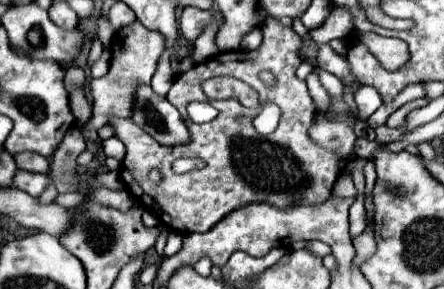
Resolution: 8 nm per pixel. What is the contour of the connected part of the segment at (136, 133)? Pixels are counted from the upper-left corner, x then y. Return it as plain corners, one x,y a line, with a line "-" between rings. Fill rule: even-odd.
266,18
264,40
260,48
252,52
222,52
206,60
204,64
180,74
174,80
168,98
178,108
182,118
186,118
186,128
190,132
188,144
164,148
162,144
156,144
156,140
152,140
142,128
136,128
130,118
110,120
108,124
114,128
114,136
126,146
126,156
122,162
124,168
120,170
124,188
130,190
130,194
142,204
148,204
164,226
180,234
208,232
228,212
258,200
274,204
278,208
288,208
290,204
324,202
330,196
340,174
340,158
316,146
308,138
314,104
308,94
306,82
296,78
296,68
302,62
300,50
302,40
292,30
292,26
280,24
276,18
-
264,70
274,74
276,82
272,86
260,80
258,74
-
216,76
234,76
250,84
260,94
260,106
264,106
266,102
274,102
282,110
278,128
270,136
260,136
252,126
252,116
256,116
260,108
234,108
234,104
228,104
228,100
208,100
202,92
202,82
-
194,100
210,102
214,108
218,108
218,118
206,124
194,124
186,116
186,106
-
176,158
200,158
206,162
206,166
186,174
176,174
170,170
-
152,168
160,170
160,182
150,180

